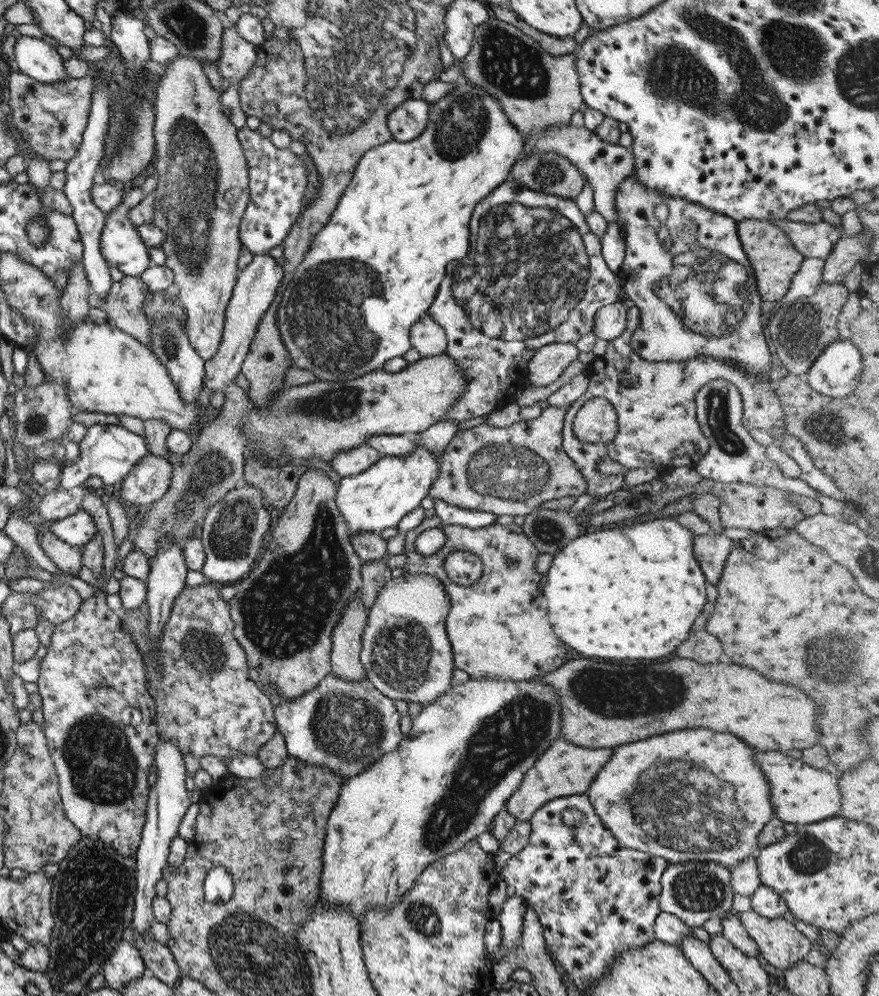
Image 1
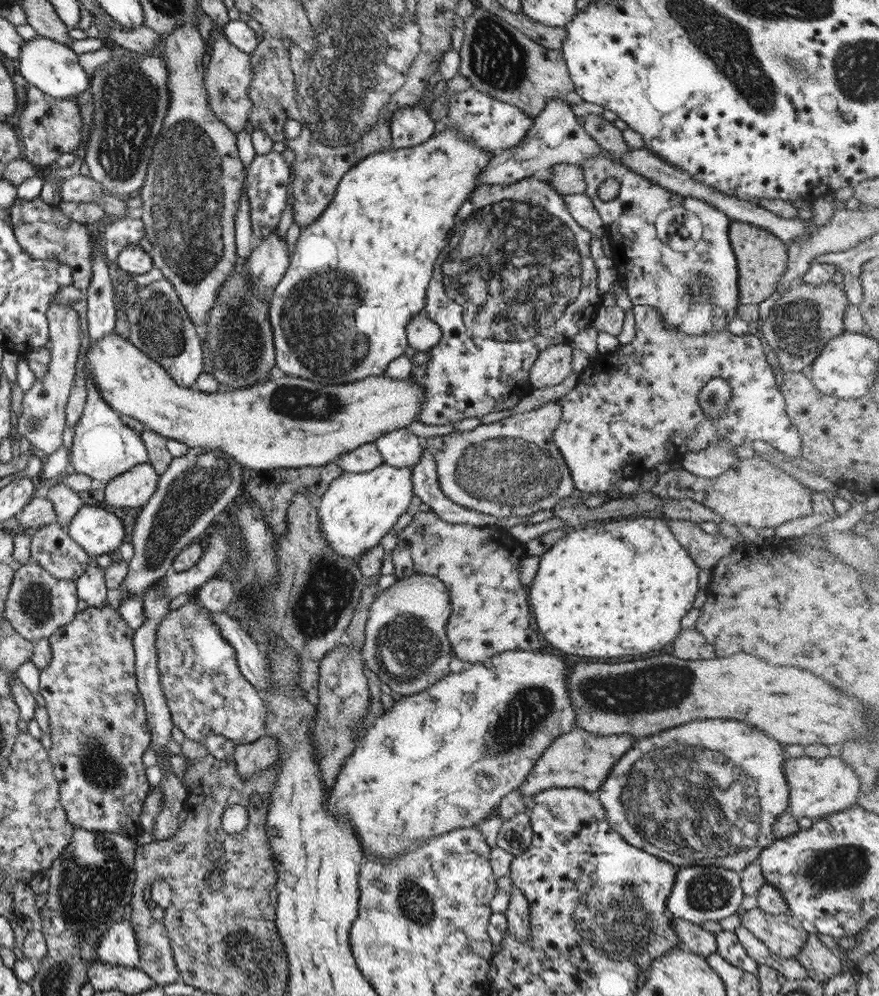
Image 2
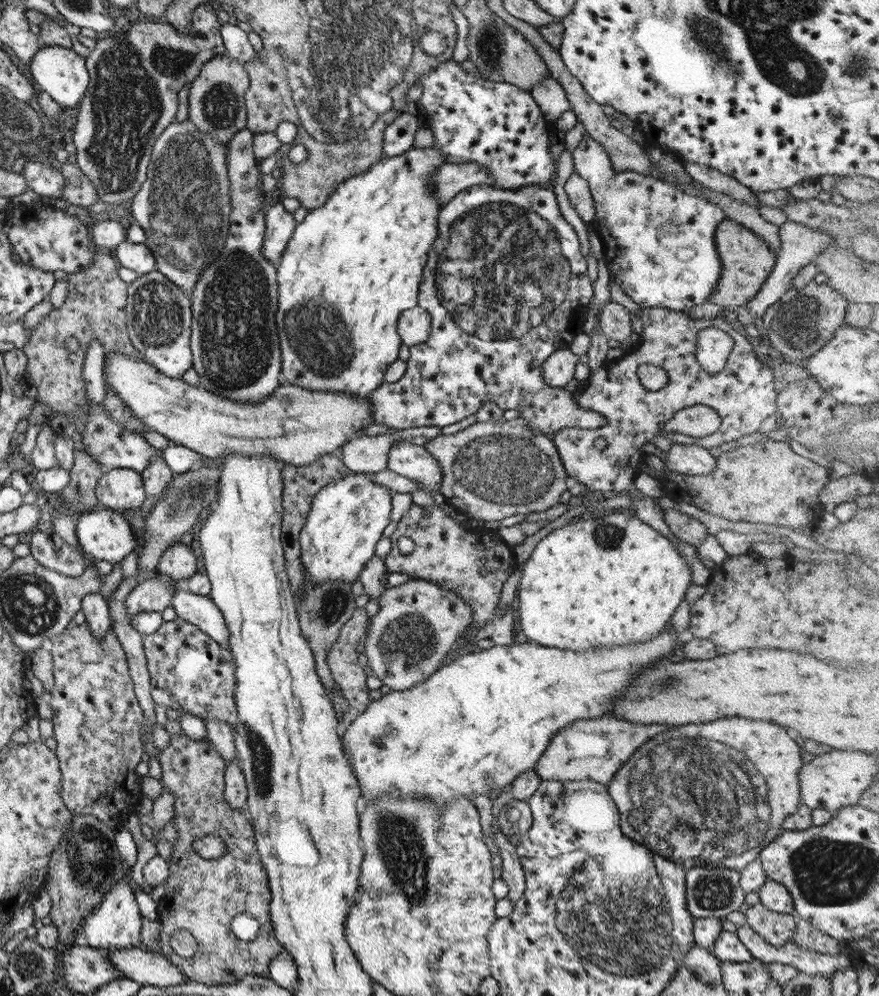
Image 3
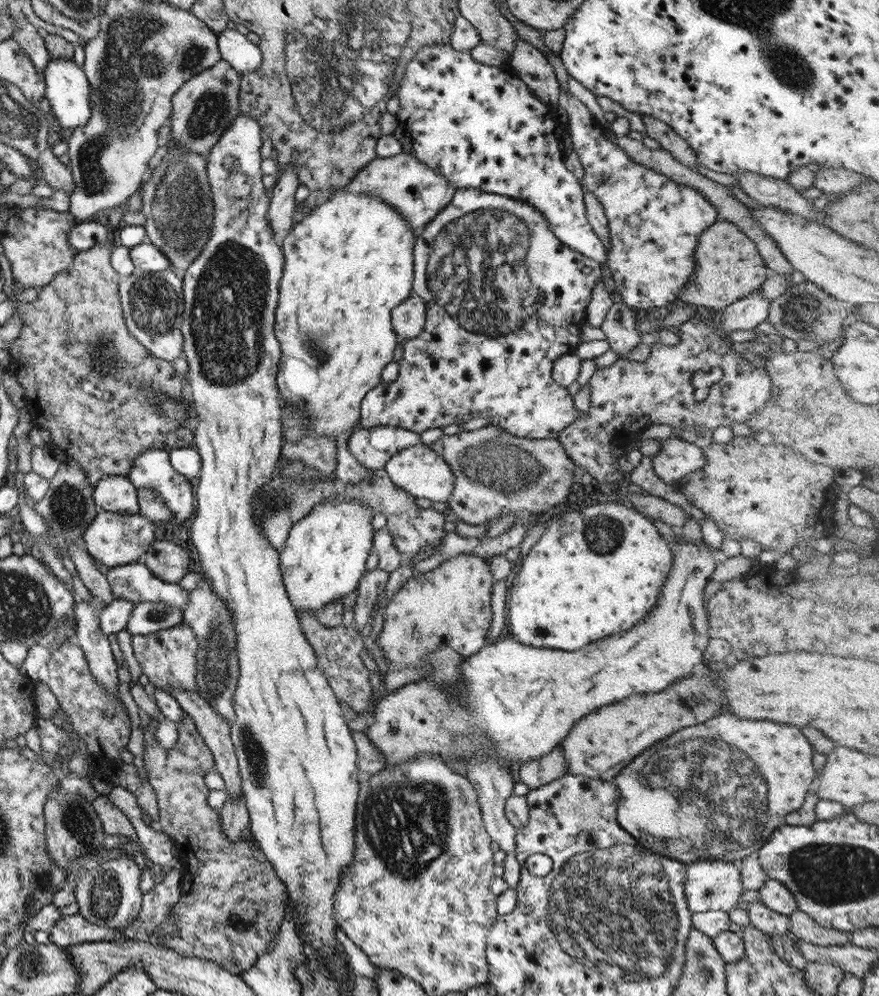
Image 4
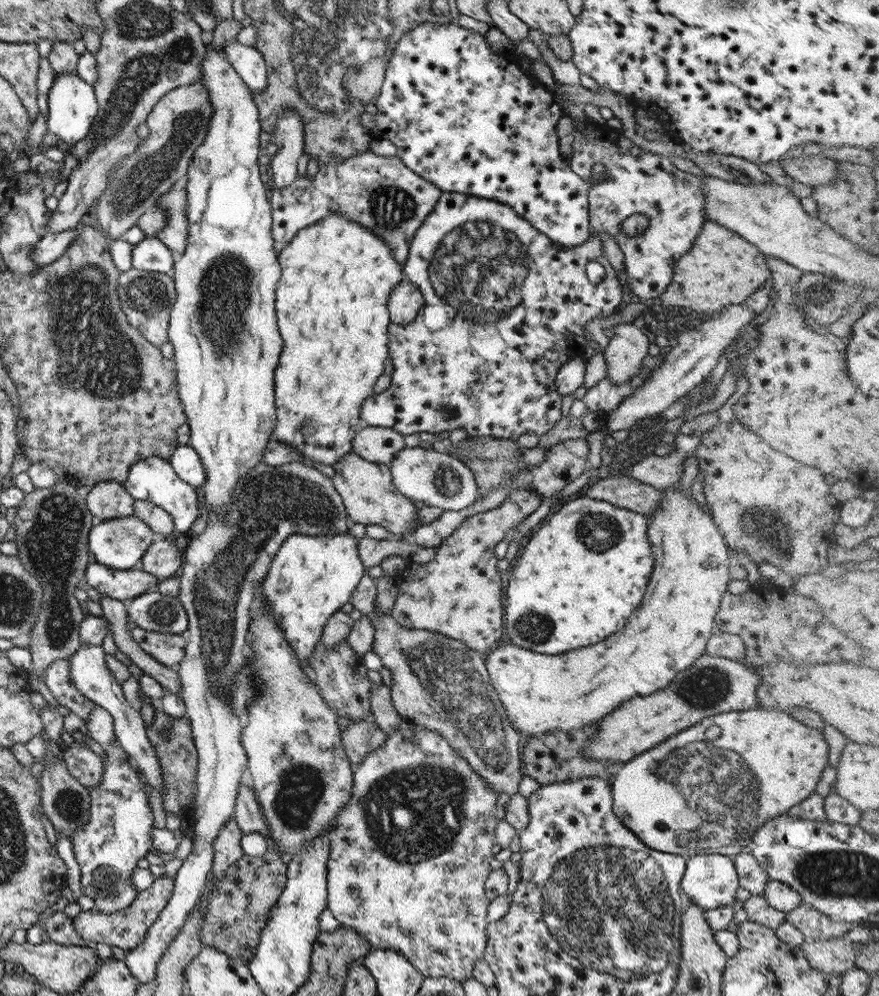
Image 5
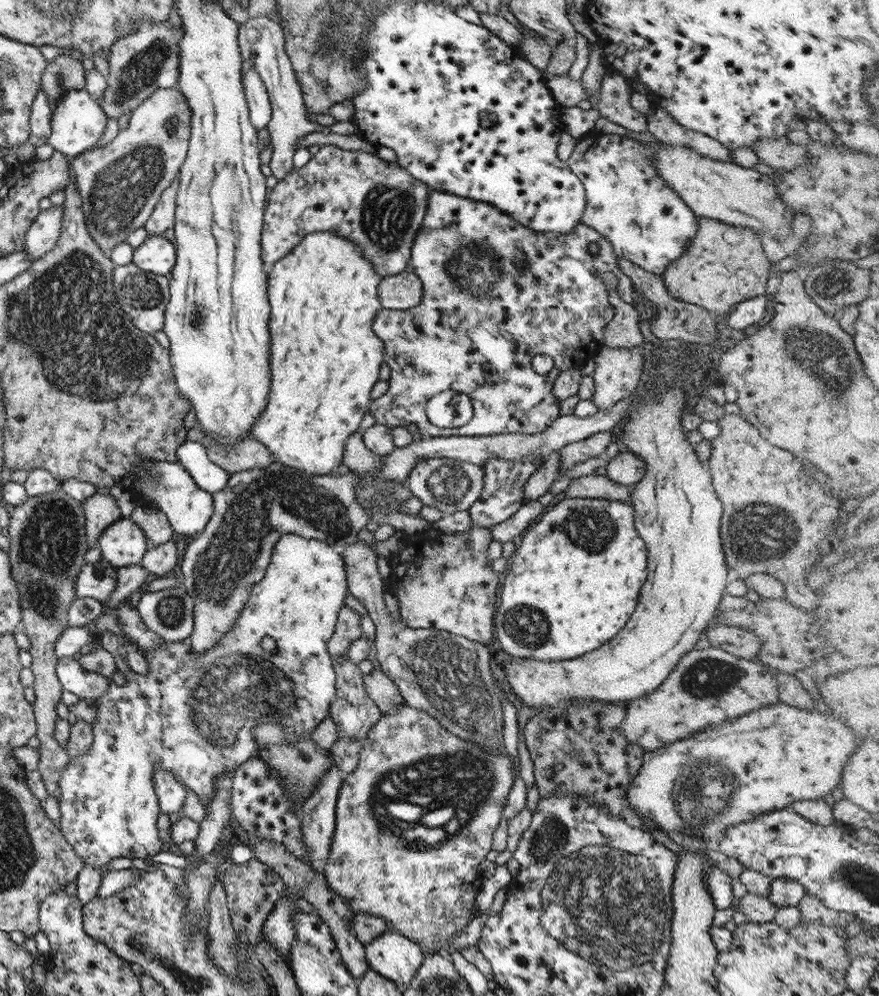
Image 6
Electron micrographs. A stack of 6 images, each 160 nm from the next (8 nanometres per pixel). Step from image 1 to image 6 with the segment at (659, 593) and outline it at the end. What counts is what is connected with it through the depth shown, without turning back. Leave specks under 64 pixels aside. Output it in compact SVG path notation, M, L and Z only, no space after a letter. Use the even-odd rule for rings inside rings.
M560 496L551 510L526 529L521 543L508 560L507 574L499 588L499 606L493 615L494 636L504 653L516 659L569 660L599 648L617 634L631 616L647 574L647 549L635 532L633 515L628 503Z

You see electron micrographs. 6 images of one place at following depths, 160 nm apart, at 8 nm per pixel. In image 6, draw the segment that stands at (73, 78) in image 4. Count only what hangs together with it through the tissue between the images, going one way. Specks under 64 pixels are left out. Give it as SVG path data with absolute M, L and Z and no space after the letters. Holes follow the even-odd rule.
M84 88L66 90L50 109L50 114L50 134L45 142L70 158L95 146L107 119L96 98L92 98Z

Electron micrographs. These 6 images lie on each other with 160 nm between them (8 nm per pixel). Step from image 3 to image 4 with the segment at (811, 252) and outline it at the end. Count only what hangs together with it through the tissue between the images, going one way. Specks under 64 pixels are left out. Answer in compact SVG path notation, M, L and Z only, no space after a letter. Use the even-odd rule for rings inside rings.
M757 289L722 309L719 334L727 336L731 331L749 330L766 320L769 301Z

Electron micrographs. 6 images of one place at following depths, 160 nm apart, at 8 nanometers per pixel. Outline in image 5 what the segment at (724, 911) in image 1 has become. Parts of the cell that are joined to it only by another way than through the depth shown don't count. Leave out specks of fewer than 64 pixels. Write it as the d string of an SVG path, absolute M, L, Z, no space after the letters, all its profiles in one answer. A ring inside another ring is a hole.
M705 854L685 858L683 877L681 878L681 893L683 893L699 908L708 911L717 907L731 906L736 898L735 891L738 880L734 863L727 855Z

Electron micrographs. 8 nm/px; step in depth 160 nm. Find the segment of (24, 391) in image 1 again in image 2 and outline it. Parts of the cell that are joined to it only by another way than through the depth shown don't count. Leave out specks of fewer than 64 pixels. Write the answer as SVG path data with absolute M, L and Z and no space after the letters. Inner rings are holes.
M54 304L45 311L48 324L46 348L50 355L49 368L42 378L23 392L21 414L17 417L15 430L31 446L39 448L47 456L61 447L61 434L65 428L65 404L75 376L75 363L79 352L79 316L66 304Z

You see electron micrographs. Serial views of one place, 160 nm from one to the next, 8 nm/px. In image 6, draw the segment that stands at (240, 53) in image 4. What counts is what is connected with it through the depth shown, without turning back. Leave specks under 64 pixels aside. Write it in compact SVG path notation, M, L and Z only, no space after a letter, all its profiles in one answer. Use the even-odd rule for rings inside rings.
M243 66L242 85L251 124L256 129L265 128L270 119L270 102L265 85L253 67Z

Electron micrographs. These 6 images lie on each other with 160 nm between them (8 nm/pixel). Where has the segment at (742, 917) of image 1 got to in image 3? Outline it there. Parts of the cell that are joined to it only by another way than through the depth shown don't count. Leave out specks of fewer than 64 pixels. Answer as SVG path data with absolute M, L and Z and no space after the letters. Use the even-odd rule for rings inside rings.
M761 903L744 907L743 913L746 925L761 936L765 942L773 946L781 946L792 940L797 923L794 915L767 910Z

